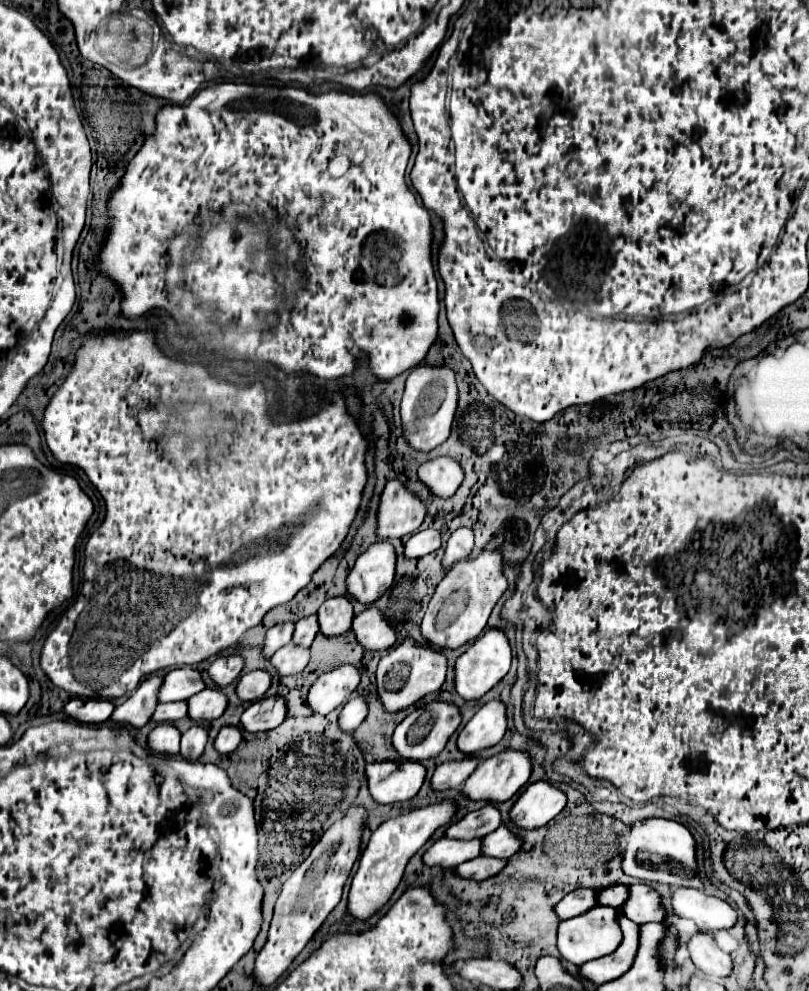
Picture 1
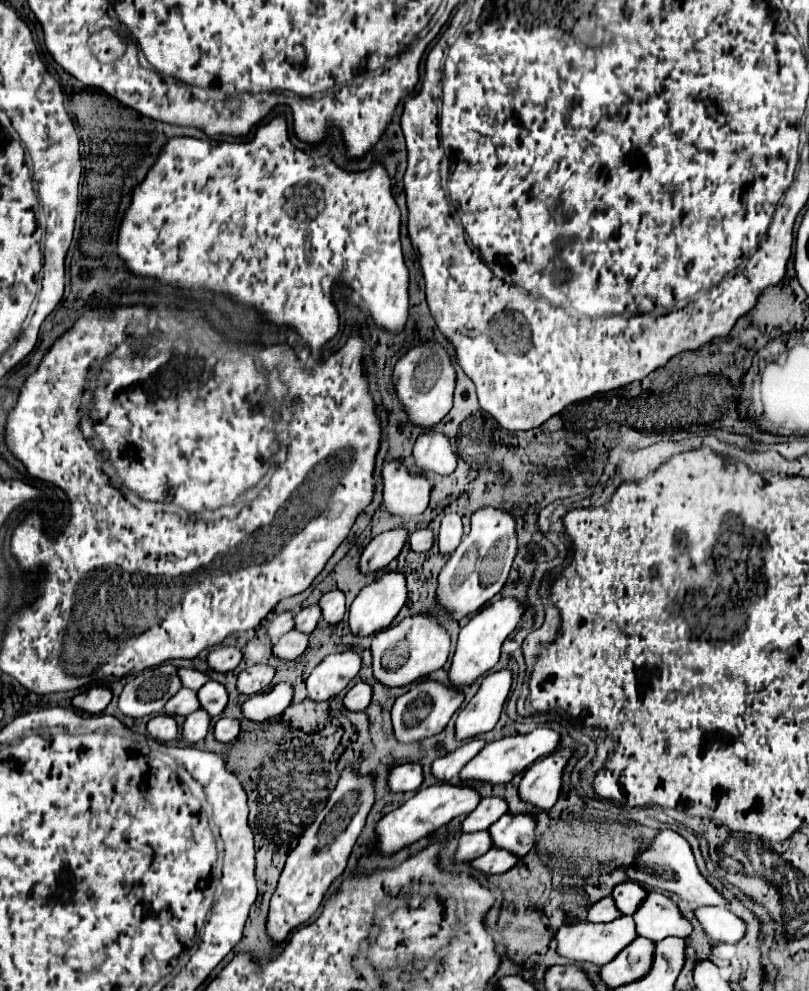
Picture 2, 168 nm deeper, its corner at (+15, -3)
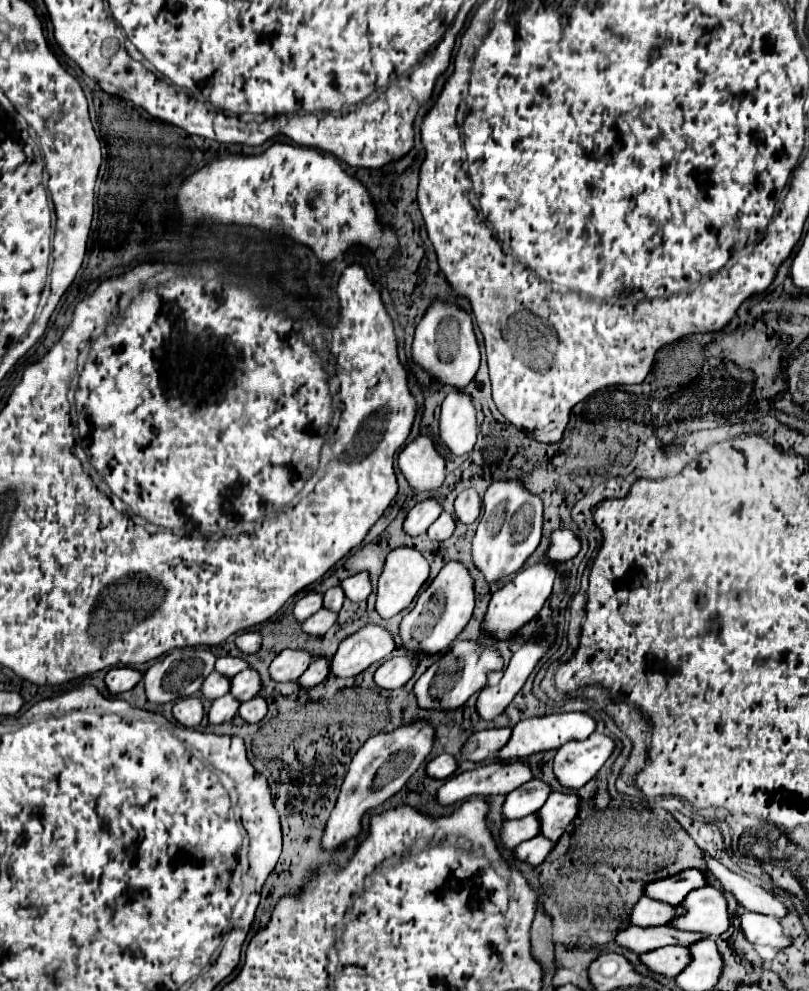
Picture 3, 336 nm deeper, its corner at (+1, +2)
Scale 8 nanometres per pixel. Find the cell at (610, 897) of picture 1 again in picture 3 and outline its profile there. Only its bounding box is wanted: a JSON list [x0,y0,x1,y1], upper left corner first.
[644,869,706,905]

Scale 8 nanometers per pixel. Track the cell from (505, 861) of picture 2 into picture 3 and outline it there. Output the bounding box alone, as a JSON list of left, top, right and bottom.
[512,835,554,867]

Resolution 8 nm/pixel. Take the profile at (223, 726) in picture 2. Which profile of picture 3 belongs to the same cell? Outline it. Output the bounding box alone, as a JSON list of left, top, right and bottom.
[238,697,266,723]

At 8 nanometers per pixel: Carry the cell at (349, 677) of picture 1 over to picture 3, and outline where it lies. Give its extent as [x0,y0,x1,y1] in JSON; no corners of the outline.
[330,625,394,677]

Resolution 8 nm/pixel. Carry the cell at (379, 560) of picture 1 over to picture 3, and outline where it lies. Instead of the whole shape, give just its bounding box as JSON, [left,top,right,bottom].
[402,499,442,537]

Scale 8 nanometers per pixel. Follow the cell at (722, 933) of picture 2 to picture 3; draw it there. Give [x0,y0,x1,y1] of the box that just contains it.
[738,911,788,949]

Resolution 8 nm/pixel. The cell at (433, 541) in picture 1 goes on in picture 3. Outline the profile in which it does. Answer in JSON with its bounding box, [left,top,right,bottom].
[428,513,454,541]

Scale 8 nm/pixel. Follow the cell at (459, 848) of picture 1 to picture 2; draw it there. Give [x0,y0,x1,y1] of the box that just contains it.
[454,830,492,862]

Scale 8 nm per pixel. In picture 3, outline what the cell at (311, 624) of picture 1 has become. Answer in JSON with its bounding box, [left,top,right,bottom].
[324,587,344,613]

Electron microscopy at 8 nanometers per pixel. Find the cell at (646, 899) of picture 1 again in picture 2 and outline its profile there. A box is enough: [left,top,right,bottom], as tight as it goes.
[632,892,694,942]

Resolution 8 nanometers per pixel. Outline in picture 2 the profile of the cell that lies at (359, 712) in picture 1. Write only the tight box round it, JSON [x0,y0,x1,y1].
[344,682,372,712]

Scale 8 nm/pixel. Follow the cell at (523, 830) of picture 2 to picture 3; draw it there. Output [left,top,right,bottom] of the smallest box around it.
[536,793,578,841]

